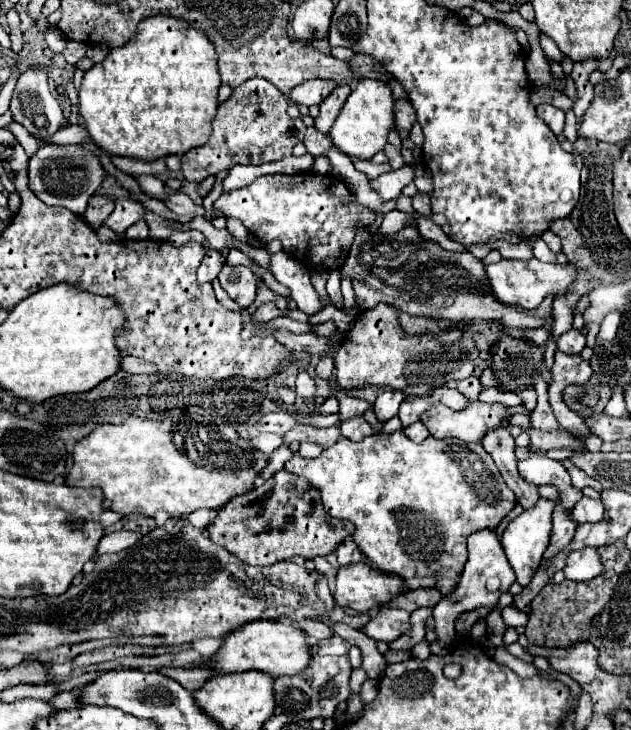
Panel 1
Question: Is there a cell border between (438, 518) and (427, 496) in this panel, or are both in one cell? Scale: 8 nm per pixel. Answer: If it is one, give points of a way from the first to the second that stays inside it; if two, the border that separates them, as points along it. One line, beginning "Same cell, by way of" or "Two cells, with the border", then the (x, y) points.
Same cell, by way of (429, 510)

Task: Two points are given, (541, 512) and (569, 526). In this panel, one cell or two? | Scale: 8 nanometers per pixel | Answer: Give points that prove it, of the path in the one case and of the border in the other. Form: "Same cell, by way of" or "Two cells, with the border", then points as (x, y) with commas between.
Two cells, with the border (542, 563), (545, 550), (547, 550), (550, 544), (550, 537), (552, 532), (552, 515), (555, 511), (556, 505), (559, 502)

